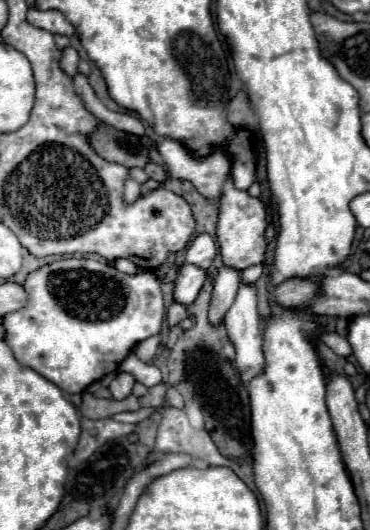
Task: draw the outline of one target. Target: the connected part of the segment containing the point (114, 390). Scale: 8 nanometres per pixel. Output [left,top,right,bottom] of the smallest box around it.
[110,373,134,399]

